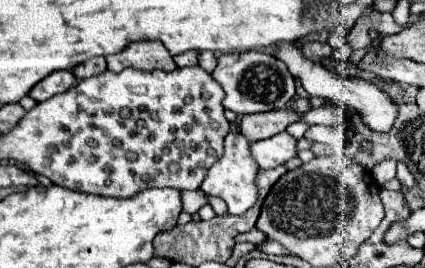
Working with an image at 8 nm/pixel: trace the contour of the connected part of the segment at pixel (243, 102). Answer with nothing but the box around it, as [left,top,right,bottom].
[212,51,294,115]

